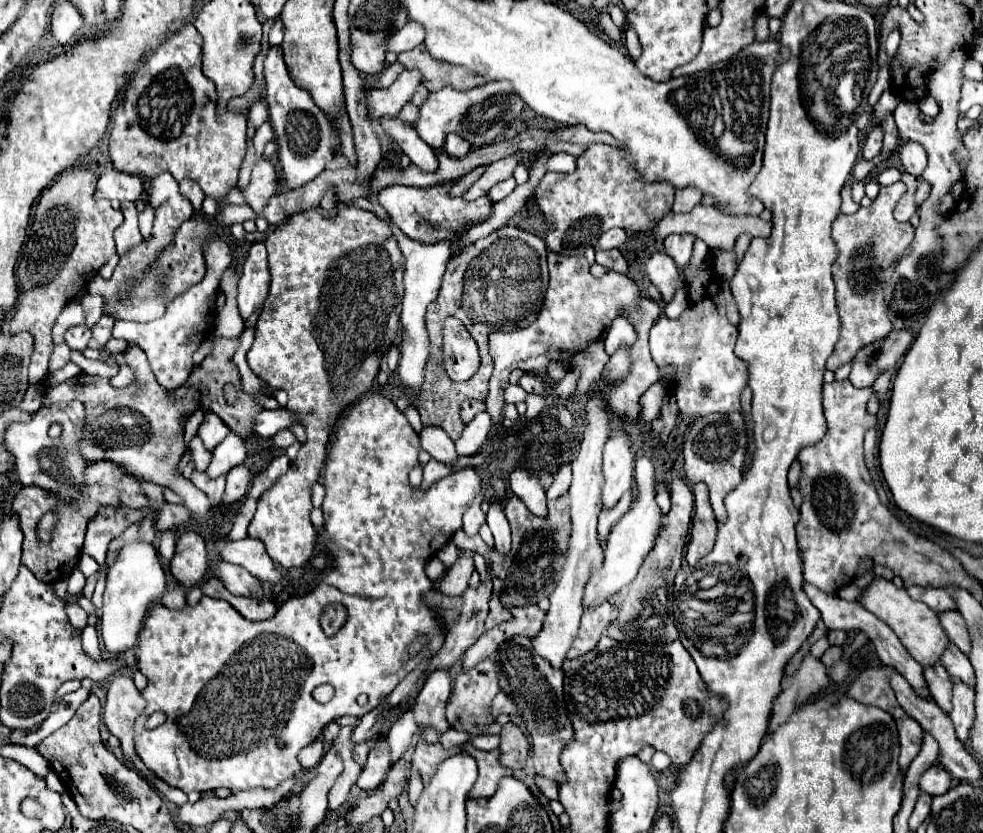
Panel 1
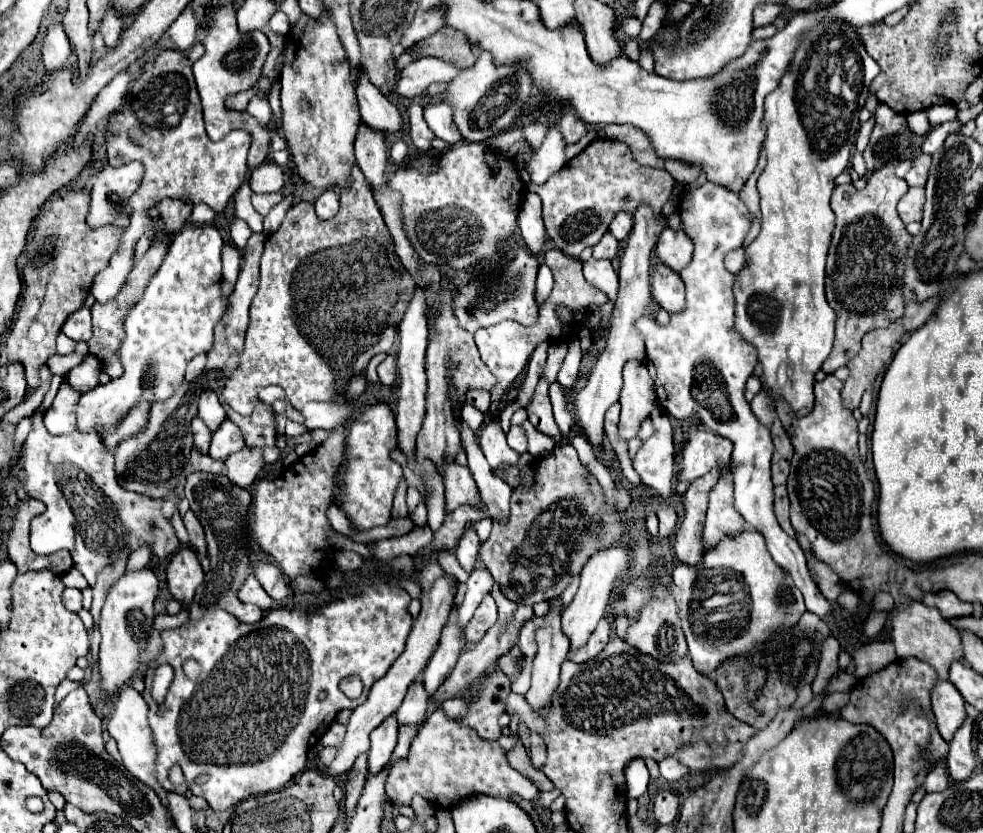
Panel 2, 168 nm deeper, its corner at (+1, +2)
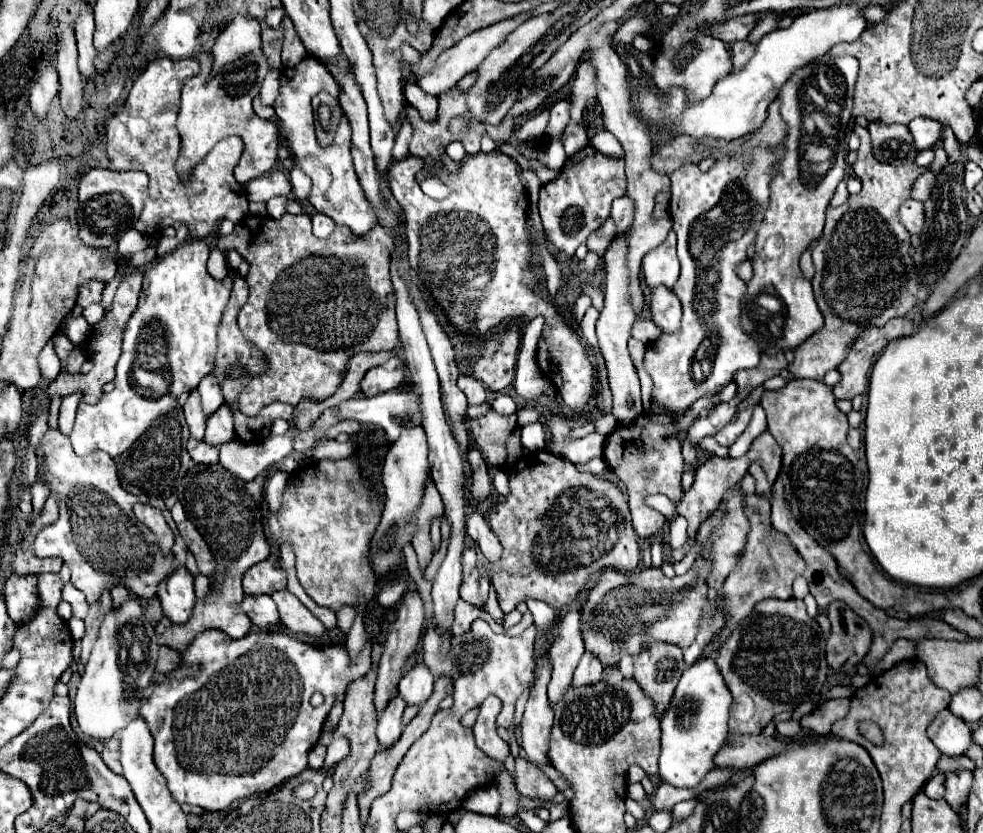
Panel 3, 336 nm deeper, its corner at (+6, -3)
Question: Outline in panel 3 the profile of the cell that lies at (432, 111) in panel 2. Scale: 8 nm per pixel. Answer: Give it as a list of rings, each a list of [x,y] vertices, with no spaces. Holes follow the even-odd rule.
[[[409,81],[405,85],[405,99],[421,113],[423,119],[427,119],[427,123],[437,119],[437,97],[419,89],[417,83]]]

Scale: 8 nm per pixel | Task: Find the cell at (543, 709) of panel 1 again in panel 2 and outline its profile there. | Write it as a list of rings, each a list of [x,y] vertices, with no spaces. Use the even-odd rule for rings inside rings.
[[[532,734],[530,738],[530,760],[538,770],[542,770],[546,764],[546,744],[542,742],[540,734]]]

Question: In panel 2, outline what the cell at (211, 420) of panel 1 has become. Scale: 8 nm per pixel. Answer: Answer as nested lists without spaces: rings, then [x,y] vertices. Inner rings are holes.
[[[204,390],[200,396],[200,404],[198,404],[198,416],[206,422],[206,426],[214,432],[218,430],[218,426],[222,424],[222,420],[226,418],[224,406],[218,400],[218,394],[214,390]]]

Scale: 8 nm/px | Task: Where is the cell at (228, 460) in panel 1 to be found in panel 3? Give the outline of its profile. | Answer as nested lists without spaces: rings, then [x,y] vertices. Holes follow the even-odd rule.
[[[221,405],[209,419],[207,419],[207,431],[205,431],[205,441],[211,447],[221,447],[229,441],[235,439],[235,429],[233,429],[233,417],[227,405]]]

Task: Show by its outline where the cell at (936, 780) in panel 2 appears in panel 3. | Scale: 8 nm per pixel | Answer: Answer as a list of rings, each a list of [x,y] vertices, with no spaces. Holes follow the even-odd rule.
[[[943,773],[933,775],[933,777],[925,783],[923,793],[925,793],[929,799],[943,799],[943,793],[945,793],[945,775],[943,775]]]

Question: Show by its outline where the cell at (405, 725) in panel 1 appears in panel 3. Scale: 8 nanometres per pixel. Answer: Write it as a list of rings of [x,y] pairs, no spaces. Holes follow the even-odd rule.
[[[417,663],[417,667],[413,667],[413,671],[409,671],[399,681],[399,693],[407,705],[421,707],[431,697],[433,683],[435,683],[435,677],[429,673],[427,665]]]

